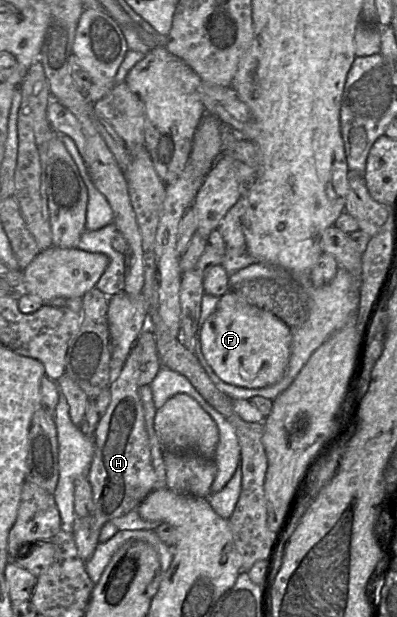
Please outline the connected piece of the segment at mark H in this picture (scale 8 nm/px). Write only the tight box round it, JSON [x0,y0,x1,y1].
[73,347,157,562]

